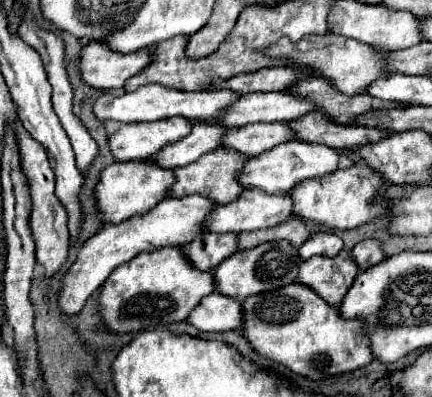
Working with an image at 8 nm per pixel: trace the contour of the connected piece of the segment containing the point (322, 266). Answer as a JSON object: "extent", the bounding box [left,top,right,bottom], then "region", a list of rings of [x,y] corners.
{"extent":[297,255,359,307],"region":[[[337,255],[333,259],[329,259],[329,257],[311,257],[311,259],[307,259],[307,261],[303,261],[299,265],[297,283],[313,289],[323,301],[327,301],[329,305],[337,307],[341,303],[341,299],[345,297],[347,289],[353,285],[353,281],[357,277],[357,271],[359,271],[359,267],[347,255]]]}

